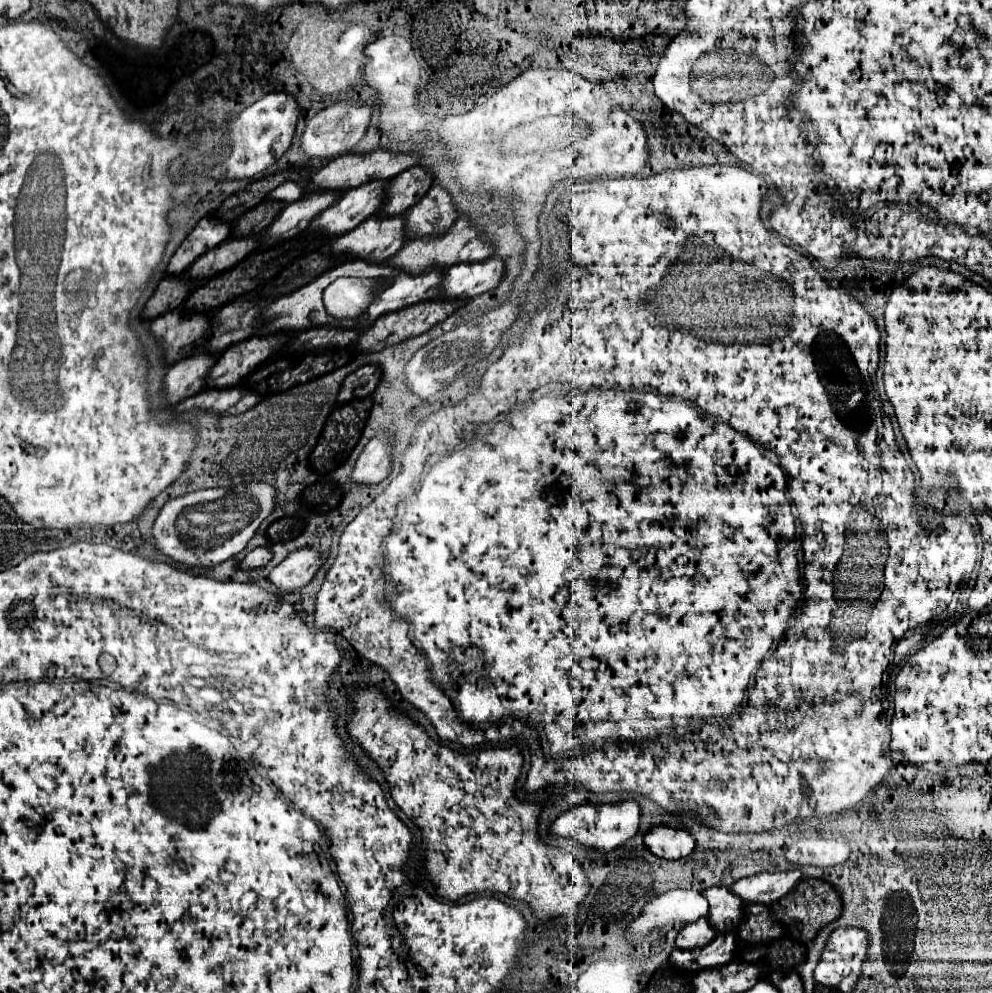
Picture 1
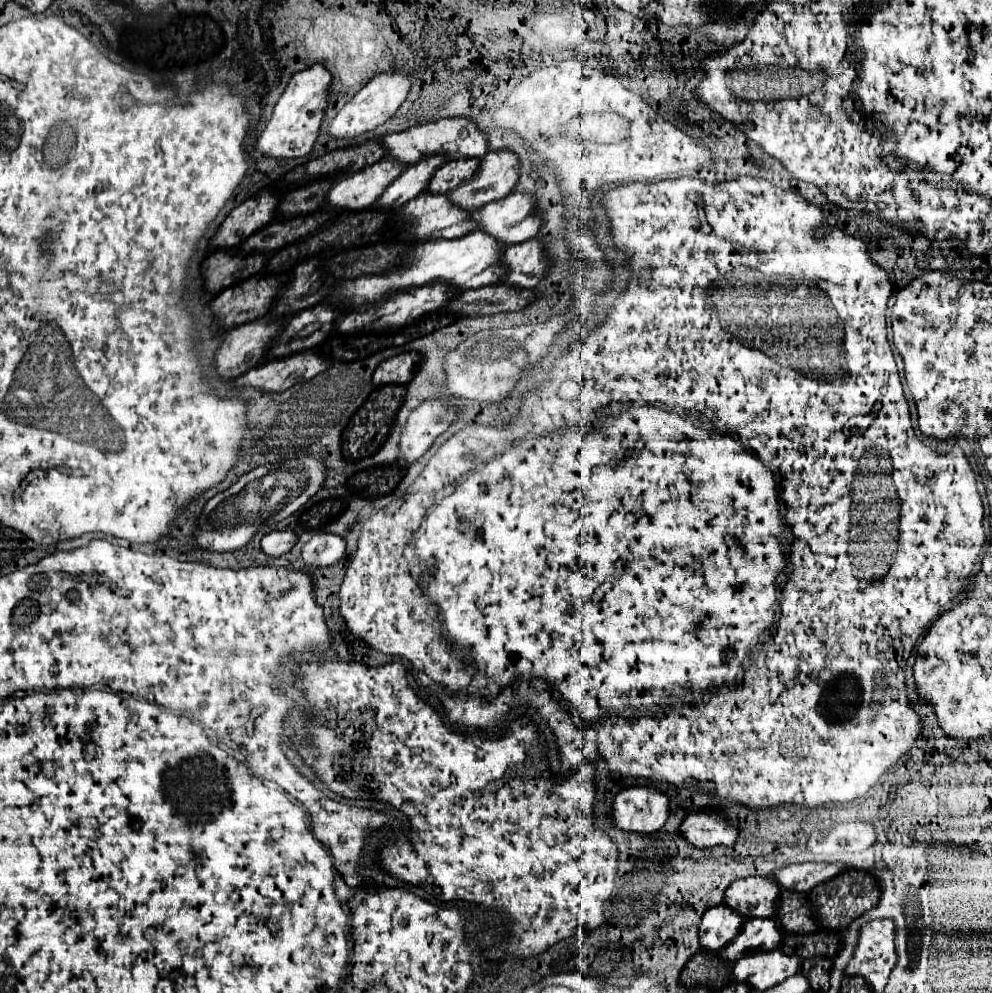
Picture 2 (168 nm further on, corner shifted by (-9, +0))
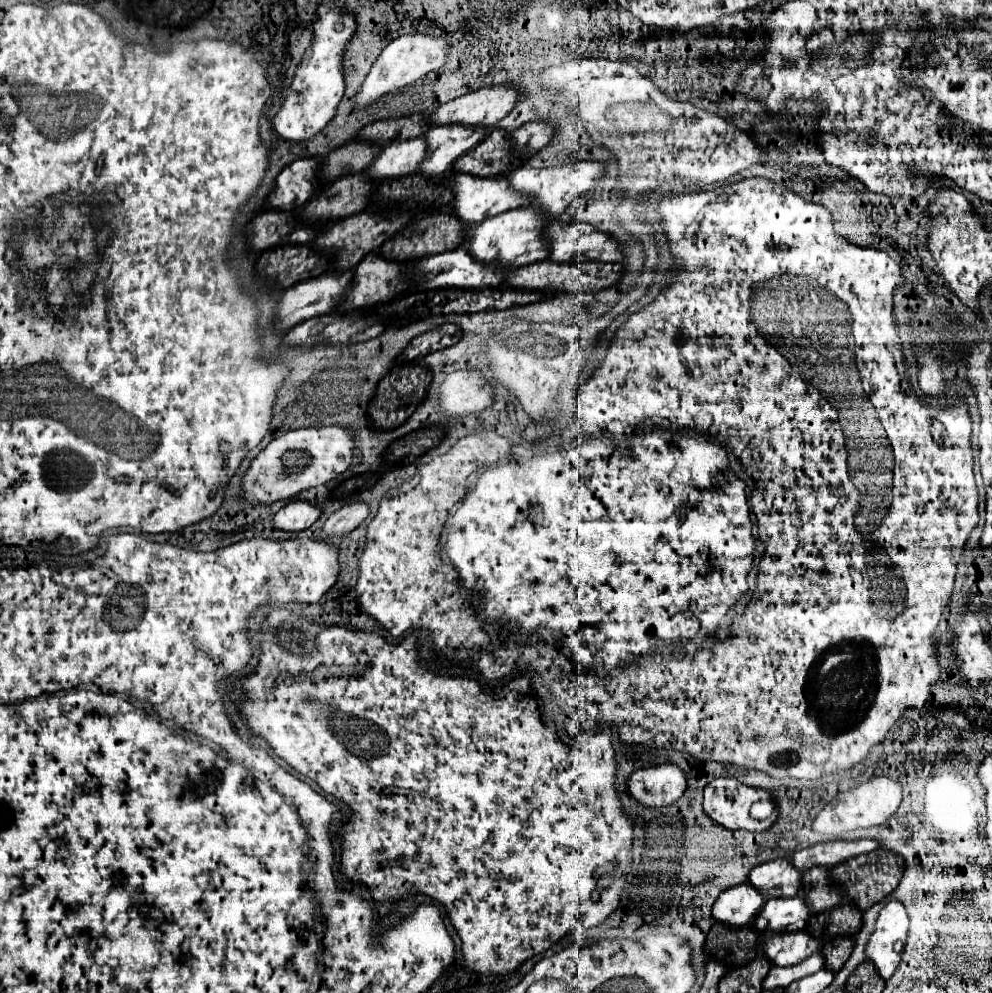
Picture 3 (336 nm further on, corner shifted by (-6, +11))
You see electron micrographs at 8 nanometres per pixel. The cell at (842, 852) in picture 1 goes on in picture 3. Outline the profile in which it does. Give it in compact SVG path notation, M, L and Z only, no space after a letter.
M873 779L865 785L853 787L853 789L845 789L841 791L833 801L829 801L825 805L825 809L817 815L813 829L823 833L823 835L843 835L847 831L855 831L855 829L869 829L869 827L877 827L881 823L885 823L899 807L901 803L901 785L897 781L891 779Z

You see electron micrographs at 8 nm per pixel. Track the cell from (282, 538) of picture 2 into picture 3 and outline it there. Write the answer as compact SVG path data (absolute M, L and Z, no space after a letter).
M293 501L287 503L275 517L273 525L275 529L281 529L285 533L299 533L303 529L309 529L319 517L319 507L311 507L311 503Z

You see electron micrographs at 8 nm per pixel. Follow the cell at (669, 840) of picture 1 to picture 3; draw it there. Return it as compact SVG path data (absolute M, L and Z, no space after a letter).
M729 777L713 779L703 791L703 799L705 799L705 807L703 807L705 815L731 831L737 829L763 831L771 827L771 823L775 821L775 813L765 819L751 817L749 813L751 805L755 801L771 799L771 795L765 789L747 787L737 779L729 779Z

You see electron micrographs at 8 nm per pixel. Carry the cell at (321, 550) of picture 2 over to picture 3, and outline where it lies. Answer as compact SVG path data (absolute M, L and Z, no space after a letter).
M351 503L339 511L335 511L335 515L331 515L325 525L321 527L321 535L323 537L333 537L333 535L347 535L351 533L357 525L361 525L361 521L369 515L369 507L365 503Z

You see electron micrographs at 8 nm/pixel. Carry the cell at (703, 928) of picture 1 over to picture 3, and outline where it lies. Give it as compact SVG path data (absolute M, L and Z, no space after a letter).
M747 883L729 887L713 903L713 921L725 923L729 927L743 927L755 919L763 903L765 899Z

